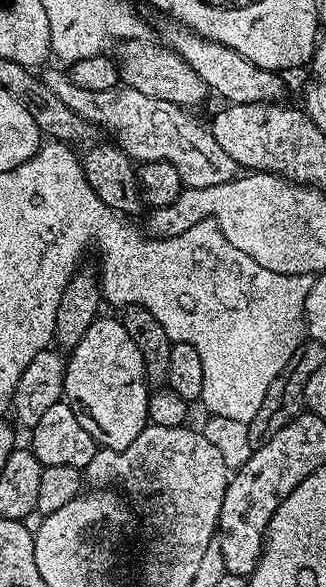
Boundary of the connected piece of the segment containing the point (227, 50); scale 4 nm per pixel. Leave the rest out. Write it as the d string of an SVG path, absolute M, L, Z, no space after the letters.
M168 23L164 29L164 35L168 47L189 63L190 67L198 72L198 77L202 79L204 85L213 94L218 93L227 104L277 102L283 98L281 96L284 93L284 81L279 72L260 68L239 55L238 51L234 51L233 48L214 40L207 40L178 23Z

